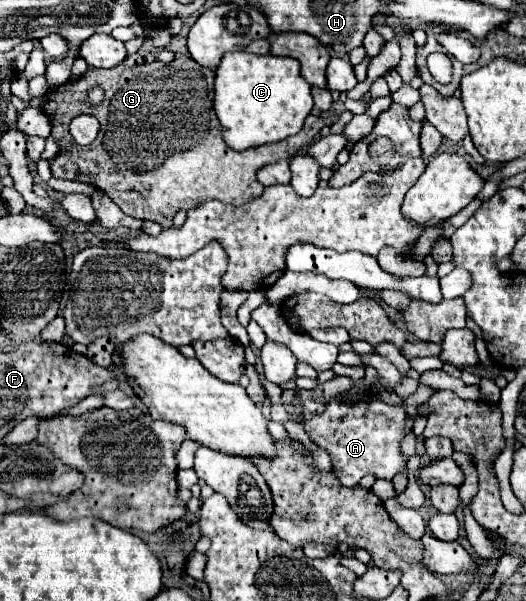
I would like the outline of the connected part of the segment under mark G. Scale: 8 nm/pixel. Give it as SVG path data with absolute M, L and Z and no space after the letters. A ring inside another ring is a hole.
M180 52L168 64L154 60L150 64L146 62L134 68L126 68L120 64L114 70L90 70L82 74L78 82L48 90L44 112L52 122L52 136L60 142L60 150L50 164L52 176L86 182L110 196L126 214L142 220L154 220L162 228L168 228L172 224L172 218L178 210L190 210L204 200L220 200L232 206L242 206L250 200L256 200L258 196L262 196L264 190L264 186L256 180L256 172L266 164L272 164L276 160L290 160L292 156L296 156L302 148L310 146L318 138L320 128L324 126L324 118L316 118L310 114L298 134L288 136L280 142L248 148L242 152L226 148L220 132L220 122L214 112L214 72L196 64L190 56ZM92 86L102 86L106 92L100 108L88 108L84 102L78 100L78 92L90 90ZM78 114L90 114L100 120L100 134L90 146L76 144L68 132L68 124Z

